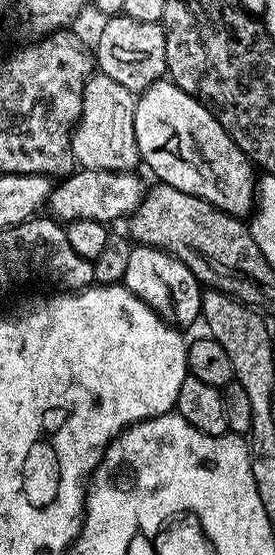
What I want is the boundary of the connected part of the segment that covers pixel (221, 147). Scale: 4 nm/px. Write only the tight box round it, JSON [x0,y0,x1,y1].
[134,79,258,218]

